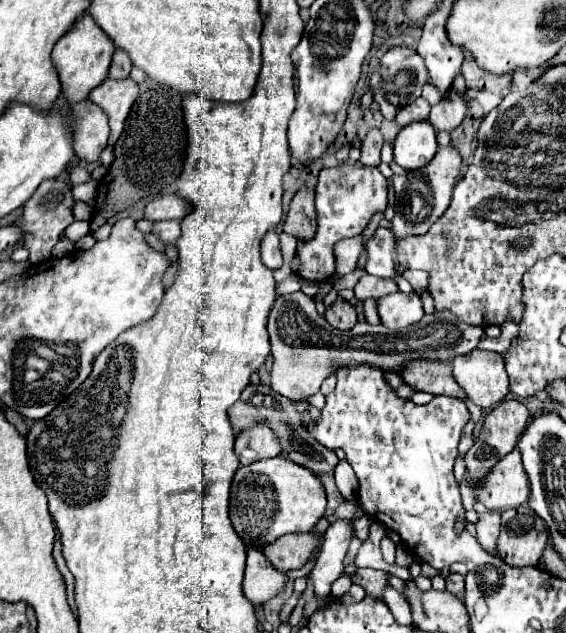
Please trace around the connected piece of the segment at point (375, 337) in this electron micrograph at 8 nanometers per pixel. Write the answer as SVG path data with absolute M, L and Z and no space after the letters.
M296 291L290 295L276 297L268 315L268 335L274 357L274 365L270 371L270 387L276 393L296 401L318 393L322 381L328 375L348 365L368 363L384 371L400 371L406 363L416 359L450 363L454 361L454 357L474 351L478 347L480 337L484 335L484 329L470 327L458 321L458 317L454 317L450 311L436 311L432 315L424 315L418 323L398 331L390 331L384 325L370 323L356 323L354 331L338 331L328 327L326 319L316 311L312 297L302 291Z

